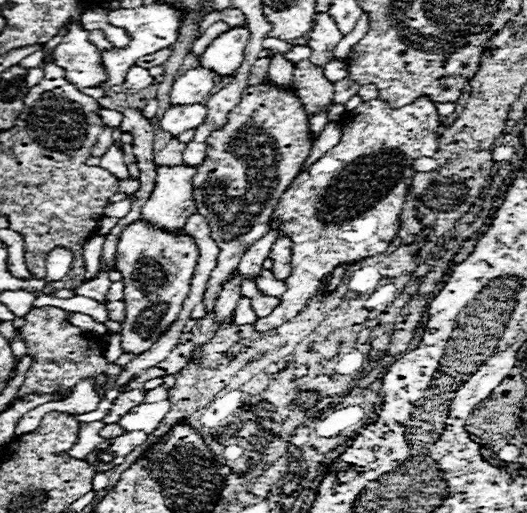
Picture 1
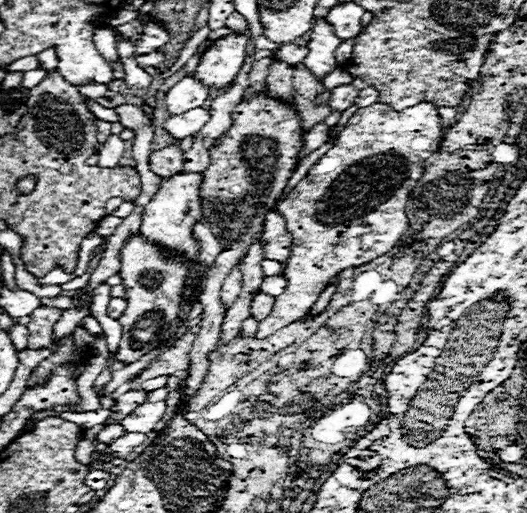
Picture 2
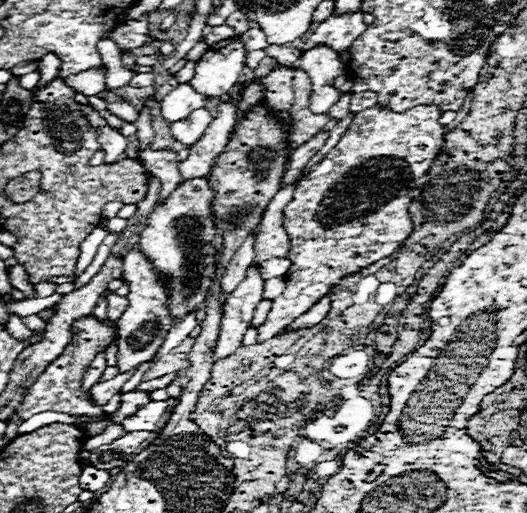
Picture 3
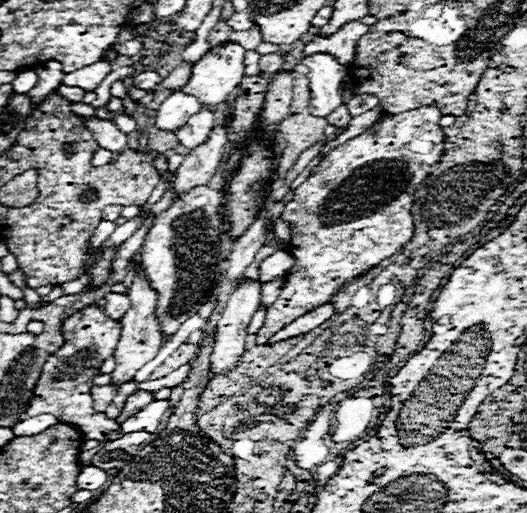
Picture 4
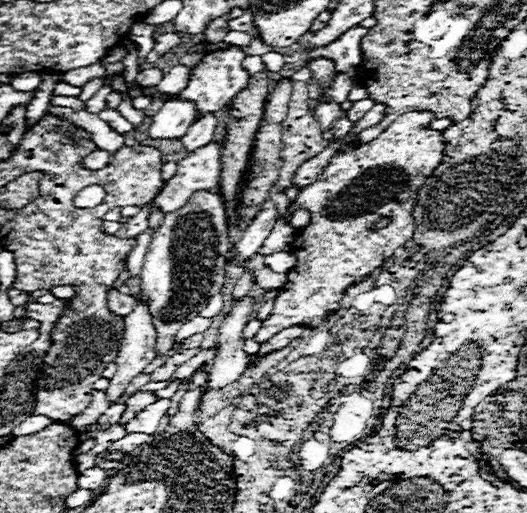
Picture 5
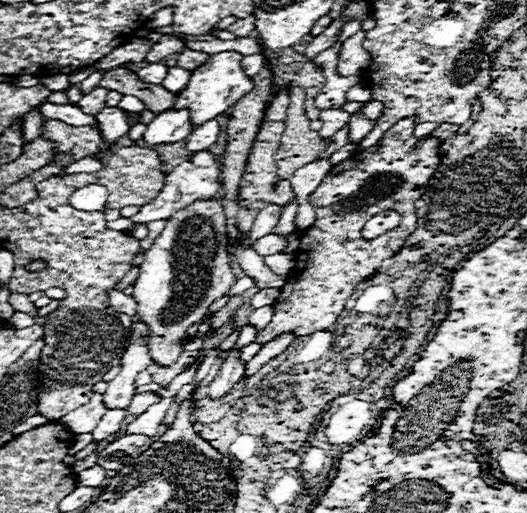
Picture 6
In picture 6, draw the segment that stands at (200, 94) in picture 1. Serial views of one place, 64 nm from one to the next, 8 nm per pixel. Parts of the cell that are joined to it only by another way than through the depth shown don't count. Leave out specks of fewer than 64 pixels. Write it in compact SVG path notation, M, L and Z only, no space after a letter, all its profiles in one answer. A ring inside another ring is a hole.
M166 110L156 116L144 130L144 142L154 144L174 144L182 142L192 132L188 110Z

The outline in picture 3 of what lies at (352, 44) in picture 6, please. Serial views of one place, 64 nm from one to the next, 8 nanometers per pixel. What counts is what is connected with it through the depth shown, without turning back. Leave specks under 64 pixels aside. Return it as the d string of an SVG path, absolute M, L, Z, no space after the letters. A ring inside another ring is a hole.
M362 12L358 14L344 14L344 16L330 16L322 24L316 26L312 36L308 36L306 46L302 48L304 52L310 50L312 46L320 46L324 42L326 46L332 46L338 54L342 54L346 48L352 46L352 42L364 34L366 24L362 22Z

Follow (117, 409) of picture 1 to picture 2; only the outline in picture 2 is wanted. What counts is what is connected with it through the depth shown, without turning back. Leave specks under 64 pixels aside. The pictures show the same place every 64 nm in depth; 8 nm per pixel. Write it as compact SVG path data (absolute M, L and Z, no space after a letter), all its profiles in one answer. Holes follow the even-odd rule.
M130 390L116 398L116 406L112 408L106 424L120 424L128 414L132 414L132 410L136 410L136 406L140 406L140 402L146 402L146 396L148 394L144 390Z

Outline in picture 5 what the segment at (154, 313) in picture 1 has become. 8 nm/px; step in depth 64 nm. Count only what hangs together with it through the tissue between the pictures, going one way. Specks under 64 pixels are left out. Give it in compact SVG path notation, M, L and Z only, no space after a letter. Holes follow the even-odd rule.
M138 298L134 312L126 316L124 338L122 338L122 346L116 358L118 372L110 380L110 386L106 388L110 402L118 402L122 394L126 392L130 380L136 374L140 374L156 358L154 344L156 344L154 324L150 320L148 308Z

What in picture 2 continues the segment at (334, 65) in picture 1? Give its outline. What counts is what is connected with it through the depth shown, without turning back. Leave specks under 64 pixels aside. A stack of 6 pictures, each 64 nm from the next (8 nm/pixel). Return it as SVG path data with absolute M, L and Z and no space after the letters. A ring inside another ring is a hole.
M336 68L334 72L330 72L330 74L324 78L324 84L326 84L326 88L334 90L334 88L338 88L338 86L348 86L348 84L352 84L352 76L350 76L346 70Z

